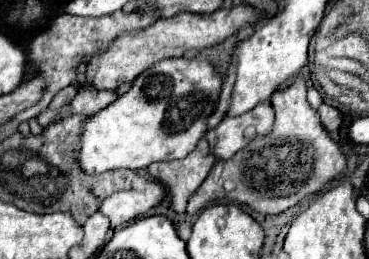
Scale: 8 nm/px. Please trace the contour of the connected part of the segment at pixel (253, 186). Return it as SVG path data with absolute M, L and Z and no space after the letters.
M298 77L288 89L274 93L272 107L276 111L272 131L266 137L258 137L258 141L250 143L242 153L236 153L234 159L226 163L216 161L206 181L188 201L186 213L194 215L208 203L228 199L244 203L264 215L276 215L296 205L306 195L320 191L326 181L346 167L338 143L334 143L322 129L318 113L306 101L306 83L302 77Z

